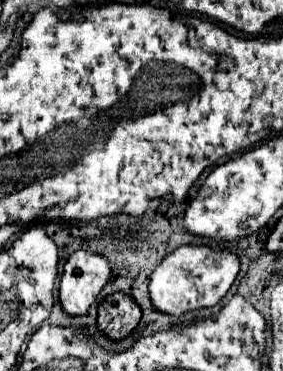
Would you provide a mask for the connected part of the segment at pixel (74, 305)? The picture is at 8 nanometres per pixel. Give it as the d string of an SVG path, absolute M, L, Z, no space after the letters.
M79 249L67 263L61 277L59 301L69 315L85 315L101 289L111 279L111 263L93 251Z

